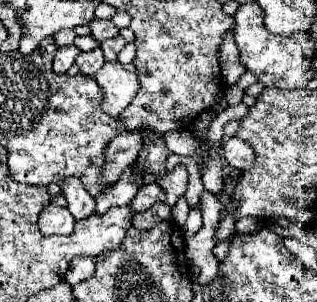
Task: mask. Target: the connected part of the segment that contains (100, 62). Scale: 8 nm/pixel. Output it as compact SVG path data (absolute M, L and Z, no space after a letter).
M96 48L96 50L92 50L92 52L82 52L82 54L76 58L76 66L80 68L80 74L82 74L82 76L96 78L96 72L104 66L104 56L100 54L100 48Z

